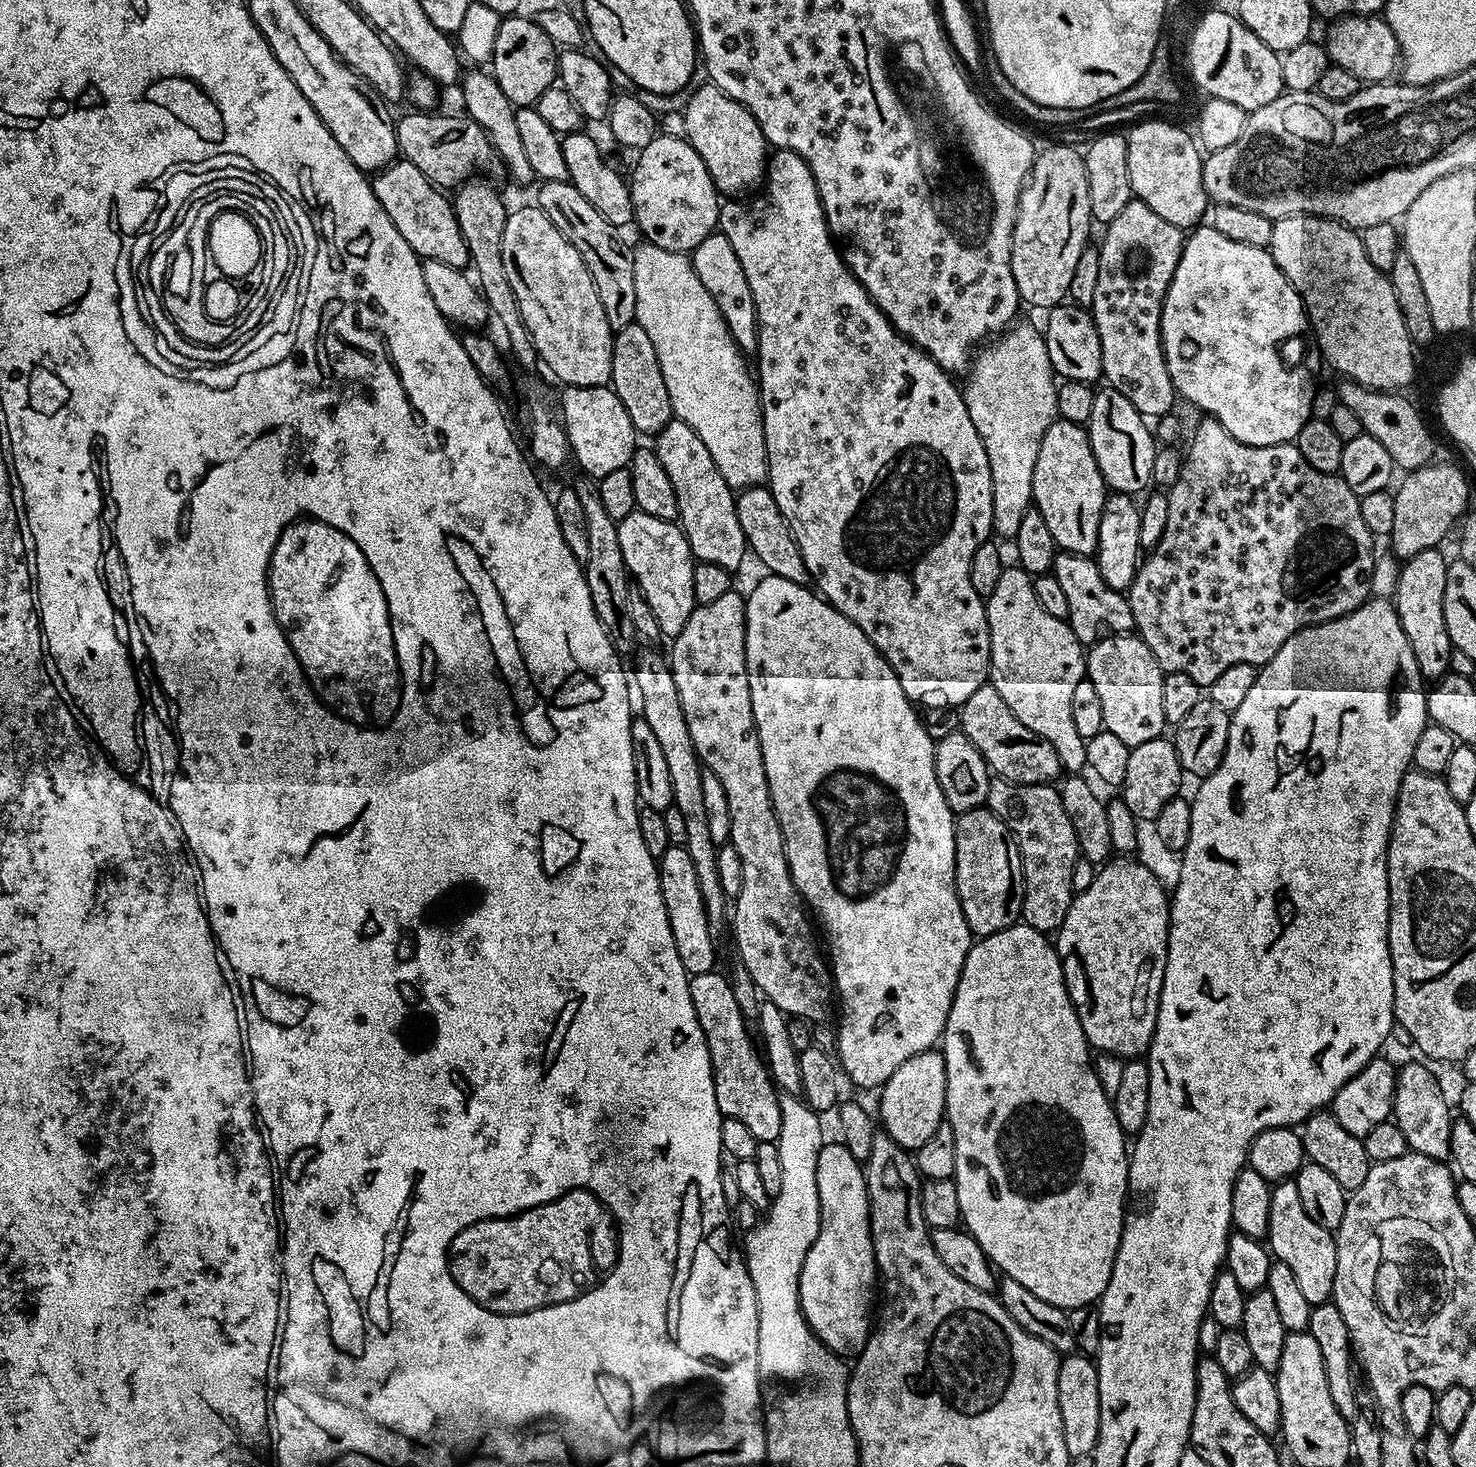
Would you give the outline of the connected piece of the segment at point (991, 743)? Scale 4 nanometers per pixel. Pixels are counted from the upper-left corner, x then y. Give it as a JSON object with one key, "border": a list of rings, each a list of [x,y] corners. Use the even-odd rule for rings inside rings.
{"border":[[[990,682],[974,690],[974,694],[966,698],[958,711],[960,731],[966,734],[966,738],[970,738],[970,742],[974,742],[974,746],[978,746],[978,754],[982,754],[989,769],[999,779],[1015,784],[1052,784],[1061,779],[1060,759],[1054,746],[1050,746],[1046,738],[1034,734],[1034,730],[1022,726],[1022,722],[1014,718],[1010,706],[1002,702],[1002,694],[998,694]]]}

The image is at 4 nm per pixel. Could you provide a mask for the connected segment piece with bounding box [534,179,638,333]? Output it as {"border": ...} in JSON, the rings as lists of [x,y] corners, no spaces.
{"border":[[[569,179],[546,180],[539,185],[536,192],[535,207],[541,208],[558,226],[562,238],[582,254],[582,262],[586,262],[586,270],[590,270],[590,278],[594,278],[594,290],[598,290],[598,299],[602,302],[602,310],[606,313],[606,322],[610,322],[613,333],[622,331],[626,326],[636,323],[636,307],[638,294],[634,291],[634,262],[632,248],[620,235],[616,228],[582,195]]]}

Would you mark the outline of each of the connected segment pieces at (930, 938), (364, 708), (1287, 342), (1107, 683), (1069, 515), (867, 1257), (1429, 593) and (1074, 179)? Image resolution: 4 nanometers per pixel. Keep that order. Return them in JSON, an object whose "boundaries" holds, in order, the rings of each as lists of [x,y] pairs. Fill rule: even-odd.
{"boundaries":[[[[768,574],[768,575],[765,575],[765,576],[764,576],[764,577],[763,577],[763,578],[764,578],[764,579],[765,579],[765,580],[760,580],[760,581],[758,581],[758,582],[757,582],[757,584],[756,584],[756,585],[754,585],[754,586],[753,586],[753,588],[752,588],[752,593],[750,593],[750,594],[749,594],[749,593],[747,593],[747,596],[746,596],[746,599],[745,599],[745,601],[744,601],[744,605],[745,605],[745,606],[746,606],[746,670],[747,670],[747,671],[748,671],[748,677],[749,677],[749,678],[750,678],[750,702],[751,702],[751,703],[752,703],[752,709],[753,709],[753,710],[754,710],[754,722],[755,722],[755,723],[756,723],[756,729],[757,729],[757,730],[758,730],[758,742],[759,742],[759,743],[760,743],[760,745],[761,745],[761,746],[762,746],[762,762],[763,762],[763,763],[764,763],[764,765],[765,765],[765,766],[766,766],[766,778],[767,778],[767,779],[768,779],[768,785],[769,785],[769,786],[770,786],[770,798],[771,798],[771,799],[772,799],[772,805],[773,805],[773,806],[774,806],[774,810],[775,810],[775,811],[776,811],[776,817],[777,817],[777,818],[778,818],[778,822],[779,822],[779,823],[780,823],[780,829],[781,829],[781,830],[782,830],[782,838],[783,838],[783,839],[784,839],[784,853],[785,853],[785,854],[786,854],[786,862],[787,862],[787,863],[788,863],[788,865],[789,865],[789,866],[790,866],[790,874],[791,874],[791,875],[792,875],[792,881],[793,881],[793,882],[794,882],[794,886],[795,886],[795,887],[796,887],[796,889],[797,889],[797,890],[799,890],[799,892],[800,892],[800,895],[801,895],[801,897],[802,897],[802,899],[803,899],[803,901],[804,901],[804,903],[805,903],[805,905],[807,905],[807,907],[808,907],[808,908],[809,908],[809,909],[810,909],[810,912],[811,912],[811,915],[812,915],[812,916],[813,916],[813,917],[815,917],[815,919],[816,919],[816,920],[817,920],[817,921],[818,921],[818,924],[819,924],[819,920],[818,920],[818,919],[820,919],[820,924],[821,924],[821,926],[822,926],[822,927],[824,927],[824,936],[825,936],[825,938],[826,938],[826,939],[828,939],[828,948],[829,948],[829,949],[828,949],[828,948],[827,948],[827,951],[828,951],[828,952],[829,952],[829,953],[830,953],[830,971],[831,971],[831,973],[832,973],[832,979],[833,979],[833,981],[834,981],[834,992],[835,992],[835,995],[836,995],[836,996],[837,996],[837,997],[838,997],[838,1004],[839,1004],[839,1008],[840,1008],[840,1004],[841,1004],[841,1008],[840,1008],[840,1026],[839,1026],[839,1025],[838,1025],[838,1027],[837,1027],[837,1028],[836,1028],[836,1029],[835,1029],[835,1031],[836,1031],[836,1042],[837,1042],[837,1048],[836,1048],[836,1053],[835,1053],[835,1055],[836,1055],[836,1056],[837,1056],[837,1057],[838,1057],[838,1064],[839,1064],[839,1067],[840,1067],[840,1068],[841,1068],[841,1069],[842,1069],[842,1072],[843,1072],[843,1068],[842,1068],[842,1067],[844,1067],[844,1072],[845,1072],[845,1074],[846,1074],[846,1075],[848,1075],[848,1076],[849,1076],[849,1078],[850,1078],[850,1079],[852,1079],[852,1080],[853,1080],[853,1082],[854,1082],[854,1083],[856,1083],[856,1084],[857,1084],[857,1086],[858,1086],[858,1087],[860,1087],[860,1088],[873,1088],[873,1090],[876,1090],[876,1089],[879,1089],[879,1088],[880,1088],[880,1087],[881,1087],[881,1086],[882,1086],[882,1085],[883,1085],[883,1084],[885,1084],[885,1083],[886,1083],[886,1082],[887,1082],[887,1080],[888,1080],[888,1079],[889,1079],[889,1078],[890,1078],[890,1074],[894,1074],[894,1070],[898,1070],[898,1066],[902,1066],[902,1062],[906,1062],[906,1058],[914,1058],[914,1054],[922,1054],[922,1053],[923,1053],[923,1052],[927,1052],[927,1051],[929,1051],[929,1049],[931,1049],[931,1048],[932,1048],[932,1047],[933,1047],[933,1045],[935,1045],[935,1044],[932,1044],[932,1043],[934,1043],[934,1042],[935,1042],[935,1040],[936,1040],[936,1043],[937,1043],[937,1041],[939,1041],[939,1040],[940,1040],[940,1039],[941,1039],[941,1037],[943,1037],[943,1035],[944,1035],[944,1027],[945,1027],[945,1026],[946,1026],[946,1018],[947,1018],[947,1017],[948,1017],[948,1015],[949,1015],[949,1014],[950,1014],[950,1006],[951,1006],[951,1005],[952,1005],[952,999],[953,999],[953,998],[954,998],[954,994],[955,994],[955,993],[956,993],[956,987],[957,987],[957,986],[958,986],[958,982],[959,982],[959,981],[960,981],[960,975],[961,975],[961,974],[962,974],[962,970],[963,970],[963,969],[964,969],[964,963],[965,963],[965,962],[966,962],[966,958],[967,958],[967,957],[968,957],[968,952],[969,952],[969,950],[971,950],[971,948],[972,948],[972,945],[973,945],[973,943],[974,943],[974,937],[973,937],[973,935],[972,935],[972,931],[971,931],[971,930],[970,930],[970,929],[969,929],[969,928],[968,928],[968,923],[967,923],[967,922],[966,922],[966,918],[965,918],[965,917],[964,917],[964,915],[963,915],[963,914],[962,914],[962,906],[961,906],[961,905],[960,905],[960,899],[959,899],[959,898],[958,898],[958,890],[957,890],[957,889],[956,889],[956,821],[955,821],[955,819],[954,819],[954,813],[953,813],[953,810],[952,810],[952,808],[951,808],[951,807],[950,807],[950,806],[949,806],[949,804],[948,804],[948,803],[947,803],[947,802],[946,802],[946,798],[945,798],[945,797],[944,797],[944,795],[943,795],[943,794],[942,794],[942,786],[938,786],[938,774],[937,774],[937,773],[936,773],[936,746],[935,746],[935,743],[934,743],[934,741],[932,741],[932,739],[931,739],[931,738],[930,738],[930,734],[926,734],[926,730],[925,730],[925,729],[924,729],[924,721],[923,721],[923,719],[922,719],[922,716],[921,716],[921,713],[920,713],[920,712],[919,712],[919,711],[917,711],[917,709],[916,709],[916,708],[915,708],[915,707],[914,707],[914,705],[913,705],[913,703],[912,703],[912,701],[911,701],[911,700],[908,700],[908,699],[907,699],[907,698],[906,698],[906,694],[905,694],[905,693],[904,693],[904,691],[903,691],[903,690],[902,690],[902,682],[898,682],[898,678],[897,678],[897,677],[896,677],[896,675],[895,675],[895,674],[894,674],[894,670],[893,670],[893,669],[892,669],[892,668],[891,668],[891,667],[890,667],[890,665],[889,665],[889,664],[888,664],[888,663],[887,663],[887,662],[886,662],[886,658],[885,658],[885,657],[884,657],[884,656],[883,656],[883,655],[882,655],[882,654],[881,654],[881,652],[879,652],[879,650],[877,650],[877,648],[875,648],[875,647],[874,647],[874,645],[872,645],[872,643],[871,643],[871,642],[870,642],[870,638],[866,638],[866,634],[862,634],[862,630],[858,630],[858,626],[854,626],[854,622],[850,622],[850,618],[846,618],[846,617],[845,617],[845,616],[844,616],[844,615],[842,615],[842,614],[841,614],[841,613],[840,613],[840,612],[839,612],[839,610],[837,610],[837,608],[834,608],[834,607],[832,607],[832,605],[831,605],[831,604],[829,604],[829,603],[828,603],[828,601],[827,601],[827,600],[825,600],[825,599],[824,599],[824,597],[823,597],[823,596],[821,596],[821,595],[819,595],[819,594],[817,594],[817,593],[816,593],[816,592],[815,592],[815,591],[813,591],[813,589],[812,589],[812,588],[811,588],[811,587],[808,587],[808,586],[805,586],[805,585],[803,585],[803,584],[795,584],[795,583],[794,583],[794,582],[790,582],[790,581],[789,581],[789,580],[787,580],[787,579],[786,579],[786,578],[782,578],[782,577],[781,577],[781,576],[774,576],[774,575],[771,575],[771,574]]],[[[293,520],[282,530],[272,561],[268,563],[268,591],[272,594],[276,620],[304,667],[304,677],[322,703],[351,724],[378,729],[392,720],[400,720],[408,680],[404,680],[404,663],[400,661],[402,654],[396,644],[392,604],[388,604],[384,580],[374,578],[366,554],[362,554],[350,537],[321,520]]],[[[1197,226],[1187,233],[1182,258],[1178,258],[1178,270],[1174,270],[1174,278],[1166,290],[1166,298],[1162,306],[1160,319],[1160,333],[1166,366],[1170,370],[1172,385],[1177,393],[1184,396],[1196,408],[1201,408],[1201,413],[1215,418],[1226,426],[1226,430],[1238,442],[1246,442],[1250,446],[1274,446],[1295,441],[1298,430],[1307,420],[1313,419],[1312,399],[1318,387],[1316,371],[1322,365],[1320,350],[1316,346],[1316,337],[1312,325],[1308,322],[1308,311],[1304,308],[1304,300],[1292,283],[1282,274],[1282,270],[1274,262],[1268,248],[1246,246],[1246,242],[1234,242],[1234,238],[1226,238],[1226,234],[1218,234],[1218,230],[1207,226]]],[[[1109,634],[1096,641],[1086,652],[1086,678],[1094,682],[1094,690],[1102,701],[1102,718],[1107,732],[1122,738],[1131,750],[1142,742],[1159,740],[1165,735],[1166,725],[1162,714],[1162,682],[1164,669],[1158,666],[1150,646],[1136,634]]],[[[1055,419],[1042,434],[1038,462],[1034,462],[1032,504],[1046,518],[1057,549],[1092,556],[1098,546],[1098,522],[1104,509],[1106,485],[1090,446],[1087,427]]],[[[842,1142],[825,1143],[823,1150],[818,1154],[818,1198],[820,1199],[820,1229],[818,1238],[814,1238],[814,1246],[806,1254],[806,1262],[802,1262],[802,1274],[800,1275],[800,1309],[806,1318],[806,1322],[812,1327],[812,1332],[823,1344],[841,1358],[855,1358],[866,1346],[868,1337],[871,1336],[874,1327],[874,1308],[872,1312],[872,1287],[877,1287],[878,1273],[876,1270],[876,1255],[872,1245],[872,1227],[870,1226],[870,1202],[868,1201],[868,1177],[861,1161],[846,1150]]],[[[1439,547],[1427,548],[1403,561],[1404,569],[1396,580],[1396,600],[1394,599],[1398,622],[1406,634],[1406,642],[1410,642],[1410,650],[1414,650],[1414,662],[1418,662],[1421,677],[1428,682],[1435,682],[1449,675],[1450,658],[1454,651],[1450,634],[1446,630],[1444,613],[1449,561],[1444,560],[1440,551]]],[[[1056,144],[1053,148],[1048,148],[1045,152],[1041,151],[1035,162],[1032,164],[1032,171],[1020,192],[1020,201],[1016,207],[1016,221],[1014,222],[1014,230],[1012,231],[1012,257],[1010,258],[1010,266],[1014,270],[1014,286],[1018,286],[1018,294],[1021,301],[1025,305],[1028,304],[1032,308],[1041,308],[1047,310],[1056,307],[1067,297],[1070,290],[1070,278],[1074,278],[1074,269],[1078,266],[1078,258],[1082,258],[1082,250],[1089,247],[1088,231],[1094,228],[1092,211],[1090,210],[1090,190],[1088,189],[1088,179],[1086,178],[1086,166],[1084,165],[1083,155],[1072,148],[1067,148],[1064,144]]]]}

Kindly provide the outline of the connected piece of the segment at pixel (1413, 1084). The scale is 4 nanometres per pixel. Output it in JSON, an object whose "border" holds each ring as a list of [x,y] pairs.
{"border":[[[1400,1064],[1396,1074],[1396,1089],[1392,1103],[1391,1119],[1406,1134],[1408,1147],[1426,1158],[1447,1161],[1450,1156],[1450,1130],[1454,1112],[1448,1109],[1444,1088],[1436,1081],[1436,1076],[1424,1064]]]}

